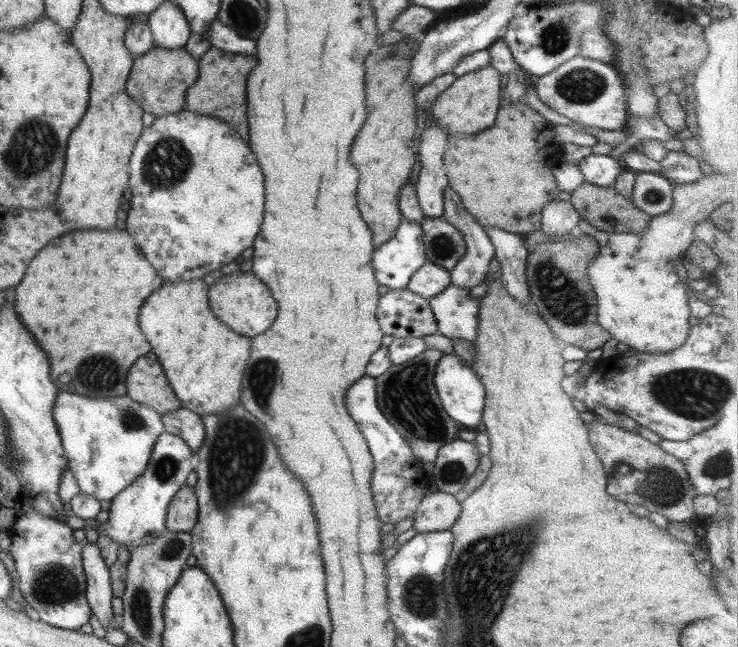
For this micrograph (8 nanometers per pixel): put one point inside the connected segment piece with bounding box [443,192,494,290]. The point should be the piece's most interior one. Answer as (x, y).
(472, 269)

